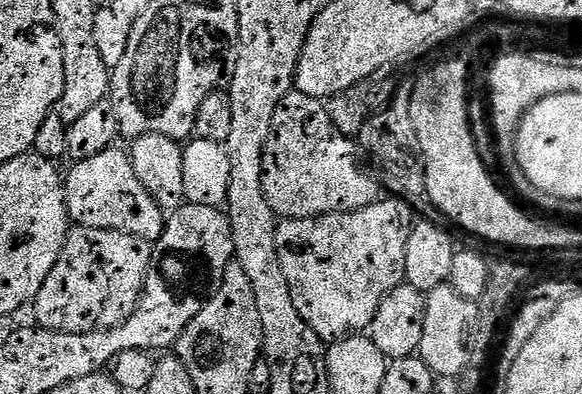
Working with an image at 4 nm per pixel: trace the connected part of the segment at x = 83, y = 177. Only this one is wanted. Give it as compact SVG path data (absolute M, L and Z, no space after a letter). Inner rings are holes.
M109 148L71 165L70 175L64 178L66 188L66 210L71 223L100 228L101 230L123 230L135 234L151 244L157 243L164 229L164 211L154 203L154 198L140 184L125 149Z

